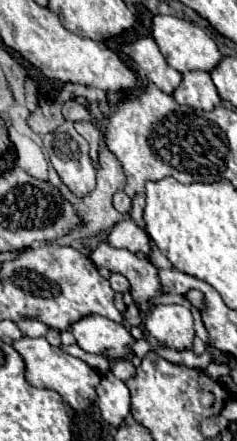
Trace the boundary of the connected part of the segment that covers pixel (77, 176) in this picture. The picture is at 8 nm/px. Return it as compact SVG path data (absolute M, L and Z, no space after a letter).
M64 121L54 133L44 137L44 147L62 183L78 197L86 197L96 187L96 171L88 155L88 143L76 131L72 121Z

